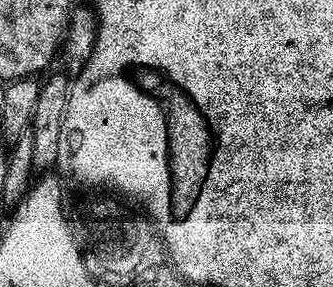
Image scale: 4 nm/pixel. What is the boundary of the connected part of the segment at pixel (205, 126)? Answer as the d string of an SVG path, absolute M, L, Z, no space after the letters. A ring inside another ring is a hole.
M124 63L124 83L128 87L136 87L136 95L144 95L152 107L156 107L156 131L164 131L164 143L160 143L160 151L164 151L164 167L160 171L168 171L168 215L172 215L172 223L184 223L188 215L192 215L192 207L196 207L196 199L204 195L204 183L208 183L208 175L212 175L212 163L216 163L216 151L220 151L220 135L216 135L216 127L212 127L212 119L208 119L208 111L196 103L196 95L180 83L180 79L172 79L160 63Z

